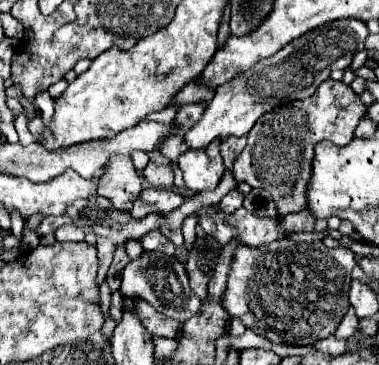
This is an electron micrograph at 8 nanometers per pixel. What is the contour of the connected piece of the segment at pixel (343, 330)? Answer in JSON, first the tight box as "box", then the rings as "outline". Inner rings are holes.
{"box":[334,307,359,339],"outline":[[[350,307],[335,331],[334,336],[338,339],[348,339],[358,331],[358,326],[359,319],[356,316],[355,310]]]}

